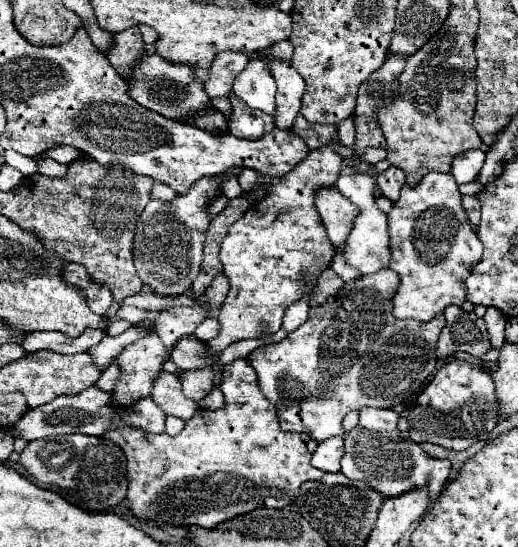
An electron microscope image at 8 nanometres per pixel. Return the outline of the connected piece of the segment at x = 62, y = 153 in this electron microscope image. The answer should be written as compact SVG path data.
M55 147L55 149L49 149L49 151L41 153L41 155L35 155L33 159L45 159L45 157L51 157L51 159L55 159L55 161L59 161L59 163L69 165L71 161L79 159L81 153L79 153L77 149L73 149L73 147Z

